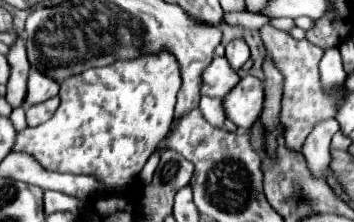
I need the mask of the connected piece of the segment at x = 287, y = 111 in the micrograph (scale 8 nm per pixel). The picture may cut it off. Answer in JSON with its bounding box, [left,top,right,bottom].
[260,26,336,152]

